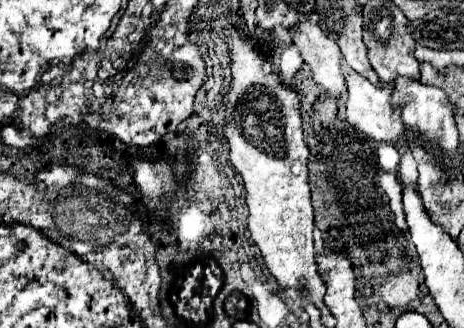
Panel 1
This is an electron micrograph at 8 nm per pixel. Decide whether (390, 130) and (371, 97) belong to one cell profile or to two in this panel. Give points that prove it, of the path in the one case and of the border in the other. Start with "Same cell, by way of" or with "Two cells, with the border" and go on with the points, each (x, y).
Same cell, by way of (381, 113)

